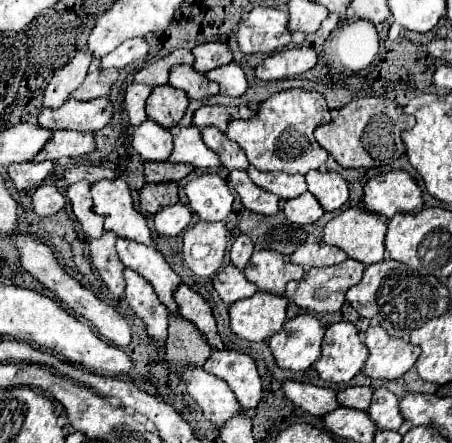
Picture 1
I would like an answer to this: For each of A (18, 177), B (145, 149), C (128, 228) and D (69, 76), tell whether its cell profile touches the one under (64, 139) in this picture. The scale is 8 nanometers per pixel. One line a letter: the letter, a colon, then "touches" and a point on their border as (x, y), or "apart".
A: touches (43, 161)
B: apart
C: apart
D: apart

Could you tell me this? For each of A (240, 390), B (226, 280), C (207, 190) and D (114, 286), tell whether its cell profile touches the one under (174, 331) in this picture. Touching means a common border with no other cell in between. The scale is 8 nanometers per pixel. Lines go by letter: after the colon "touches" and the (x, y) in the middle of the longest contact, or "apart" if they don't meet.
A: touches (207, 358)
B: apart
C: apart
D: apart

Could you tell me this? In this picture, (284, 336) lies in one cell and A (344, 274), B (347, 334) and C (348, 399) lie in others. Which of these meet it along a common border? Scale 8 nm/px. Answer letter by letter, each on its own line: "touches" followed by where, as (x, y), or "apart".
A: touches (308, 312)
B: touches (320, 347)
C: apart

